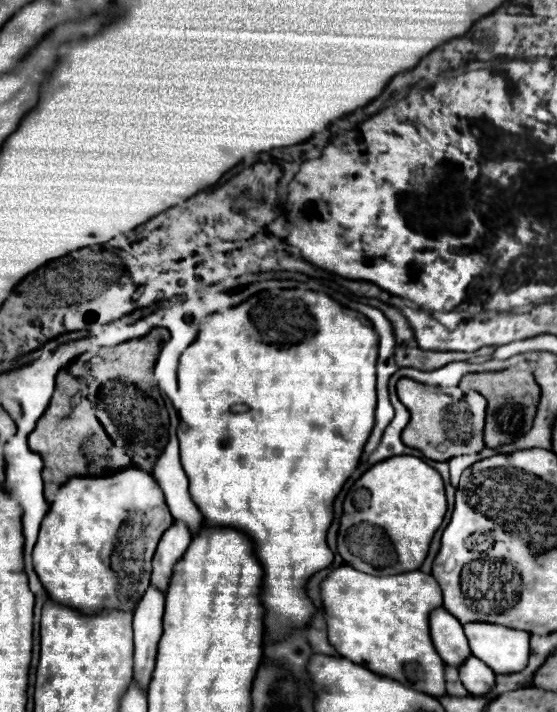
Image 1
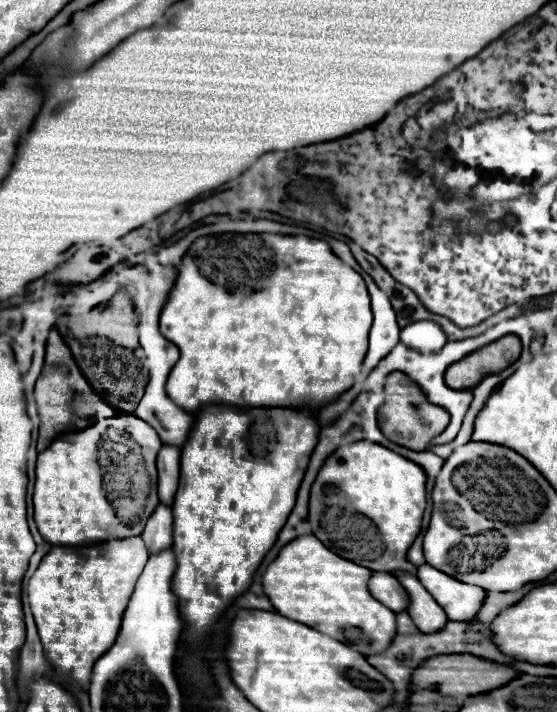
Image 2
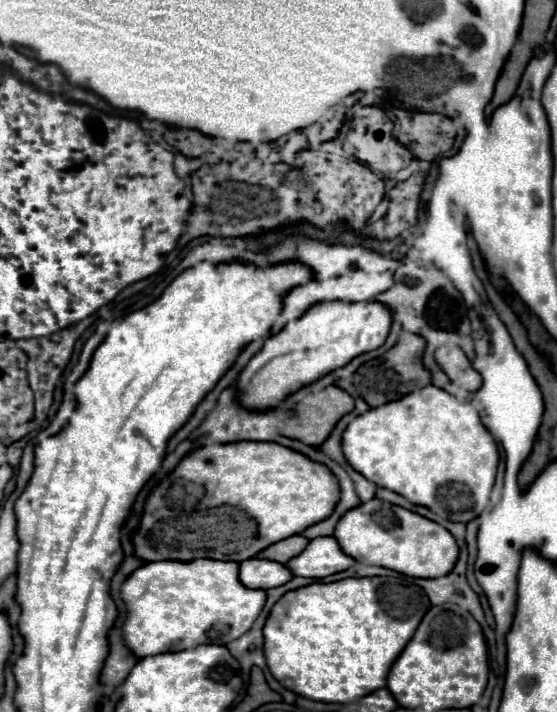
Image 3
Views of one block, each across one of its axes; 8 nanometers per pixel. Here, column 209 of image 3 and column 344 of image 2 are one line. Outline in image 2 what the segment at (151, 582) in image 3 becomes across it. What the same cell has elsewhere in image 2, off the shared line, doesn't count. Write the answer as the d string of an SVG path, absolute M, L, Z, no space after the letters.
M304 536L280 550L276 560L266 568L262 584L266 596L282 616L308 624L314 630L320 628L320 632L348 648L370 656L386 652L396 636L396 614L370 594L370 578L372 570L344 562L344 558L336 558L336 554L324 550L314 536Z

